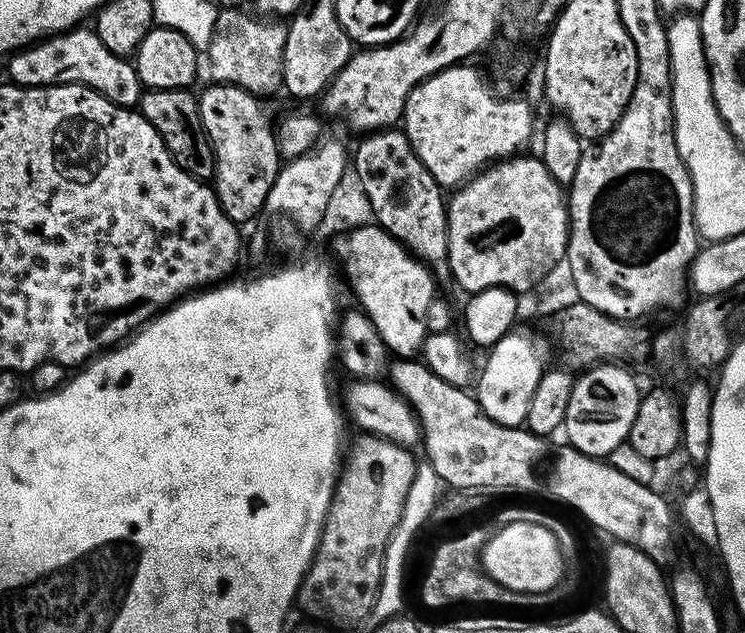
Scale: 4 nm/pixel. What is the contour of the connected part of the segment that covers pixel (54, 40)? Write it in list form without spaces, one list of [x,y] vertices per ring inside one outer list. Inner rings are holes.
[[[73,26],[13,51],[7,57],[7,79],[26,88],[42,88],[49,84],[85,84],[115,104],[139,105],[142,85],[137,65],[131,59],[106,50],[96,31],[84,27]]]

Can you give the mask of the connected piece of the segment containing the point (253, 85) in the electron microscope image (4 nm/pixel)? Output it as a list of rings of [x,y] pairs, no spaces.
[[[222,8],[217,11],[216,30],[213,33],[212,40],[206,49],[206,55],[210,60],[211,79],[215,83],[236,84],[240,88],[247,89],[255,96],[262,94],[272,94],[283,87],[283,49],[276,46],[271,48],[274,38],[268,34],[262,40],[262,30],[264,26],[256,19],[251,18],[242,10],[236,8]]]

